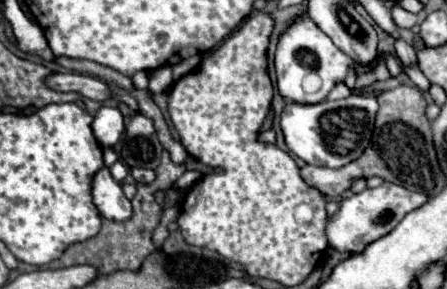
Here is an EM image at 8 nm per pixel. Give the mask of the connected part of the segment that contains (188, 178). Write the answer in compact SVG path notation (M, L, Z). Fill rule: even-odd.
M197 171L183 173L183 177L179 177L171 187L173 187L173 189L177 189L177 187L185 187L185 189L187 189L187 187L191 187L193 183L197 183L201 177L203 177L203 175L201 175L201 173L197 173Z

